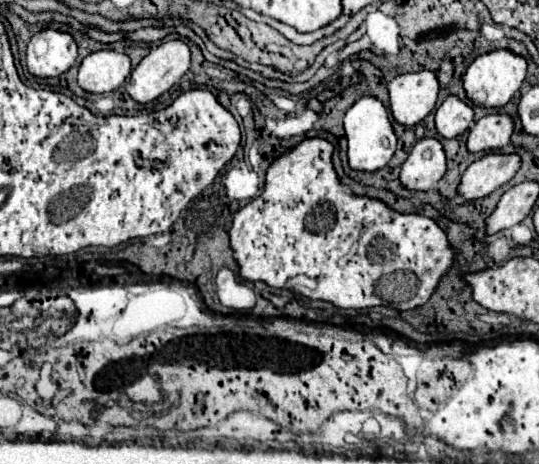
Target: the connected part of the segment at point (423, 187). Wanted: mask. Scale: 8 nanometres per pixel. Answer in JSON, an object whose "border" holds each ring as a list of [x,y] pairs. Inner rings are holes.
{"border":[[[421,139],[401,167],[399,181],[409,191],[431,191],[445,175],[445,151],[437,139]]]}

